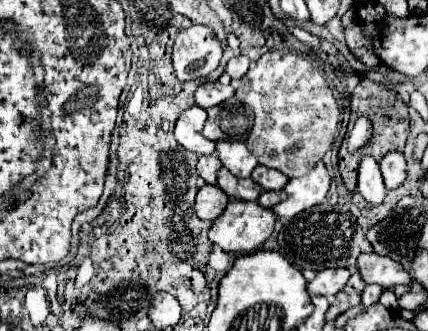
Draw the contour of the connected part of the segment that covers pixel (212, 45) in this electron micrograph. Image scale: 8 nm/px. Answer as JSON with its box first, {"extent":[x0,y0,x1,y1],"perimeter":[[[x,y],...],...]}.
{"extent":[172,25,222,81],"perimeter":[[[192,25],[178,33],[172,61],[180,81],[192,81],[210,75],[222,57],[220,41],[206,25]]]}

